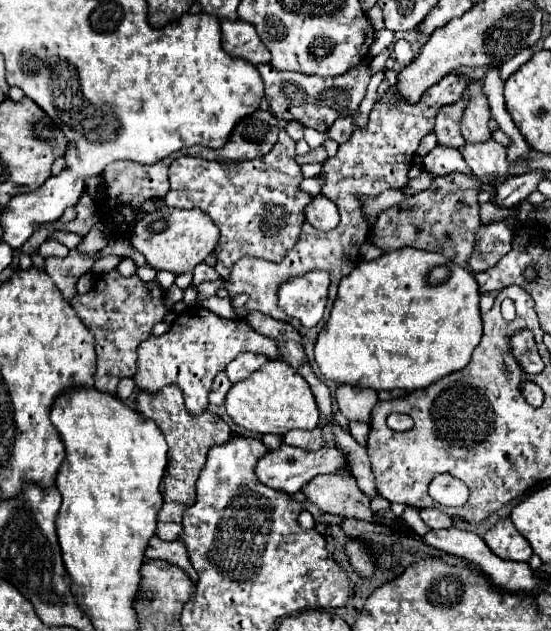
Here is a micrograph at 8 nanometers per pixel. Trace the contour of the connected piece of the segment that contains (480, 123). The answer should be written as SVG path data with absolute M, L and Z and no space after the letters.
M471 80L467 86L467 96L469 102L461 118L461 134L465 142L487 142L491 138L491 130L487 128L491 112L487 110L487 96L483 94L483 82Z

